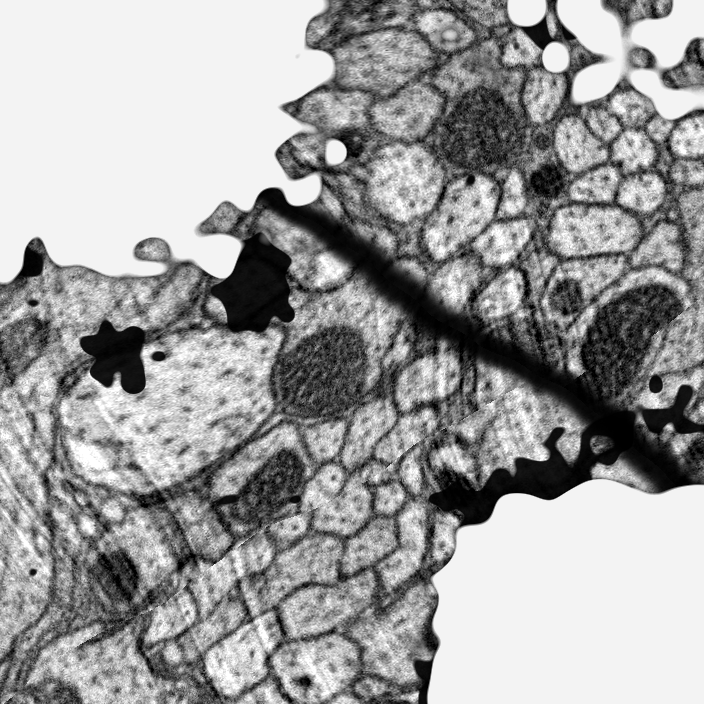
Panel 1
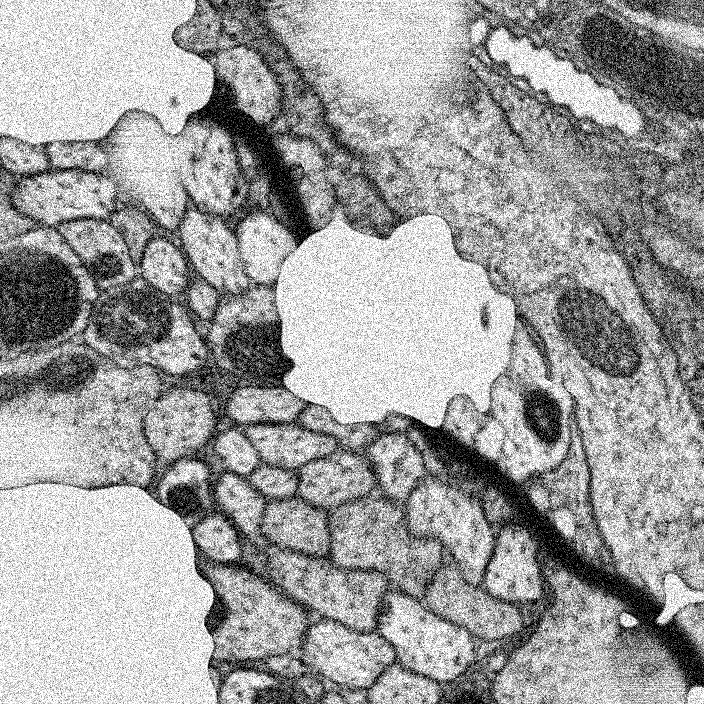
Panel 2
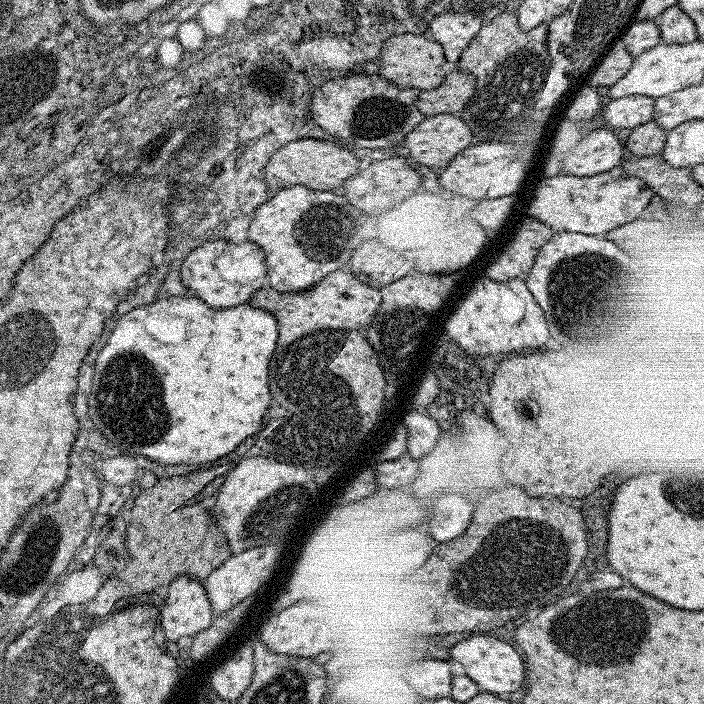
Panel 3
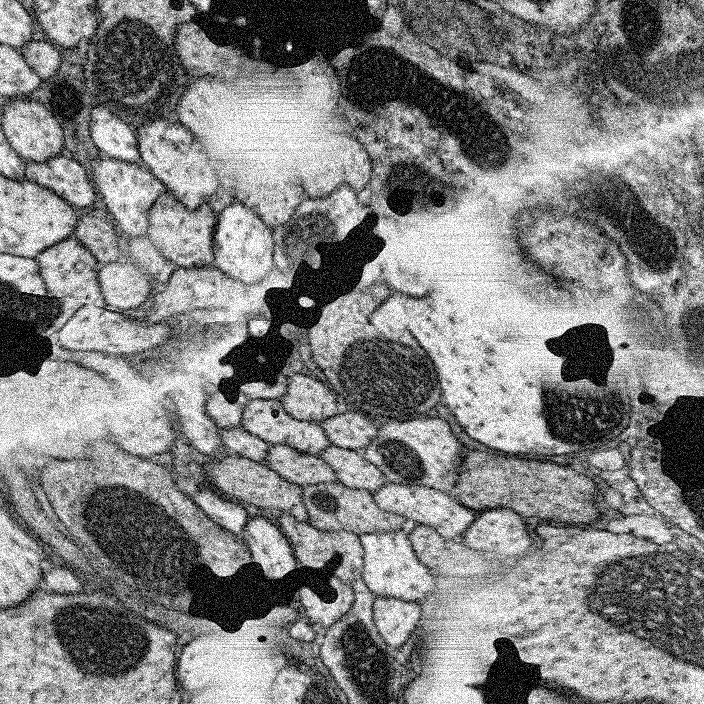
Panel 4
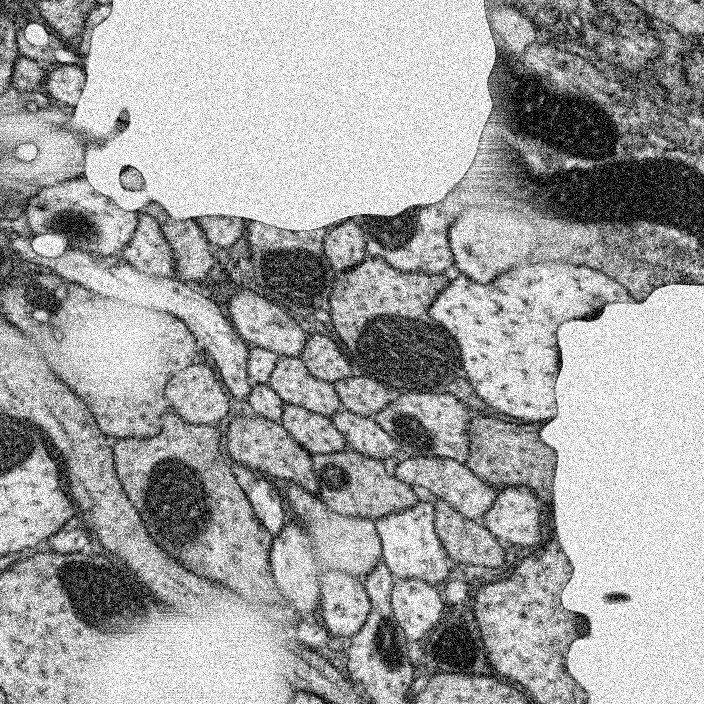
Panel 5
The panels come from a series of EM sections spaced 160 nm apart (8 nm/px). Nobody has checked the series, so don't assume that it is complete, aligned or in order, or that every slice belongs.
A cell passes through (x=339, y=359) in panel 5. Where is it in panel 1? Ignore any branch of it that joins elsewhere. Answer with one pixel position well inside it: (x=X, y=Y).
(x=365, y=429)

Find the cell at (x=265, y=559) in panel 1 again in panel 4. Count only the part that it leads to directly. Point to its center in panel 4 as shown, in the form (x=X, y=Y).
(x=422, y=504)

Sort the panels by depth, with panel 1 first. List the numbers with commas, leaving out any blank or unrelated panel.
1, 2, 3, 4, 5

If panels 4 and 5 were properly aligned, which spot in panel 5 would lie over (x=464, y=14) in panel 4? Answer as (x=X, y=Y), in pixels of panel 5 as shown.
(x=576, y=0)

